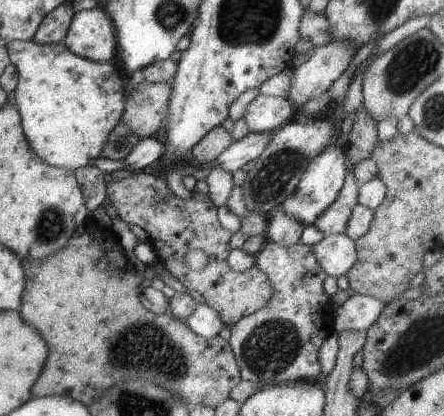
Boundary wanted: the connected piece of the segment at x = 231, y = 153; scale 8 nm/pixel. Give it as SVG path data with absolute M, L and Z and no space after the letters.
M275 131L248 132L242 139L232 142L215 160L216 166L235 172L256 159L271 141Z

